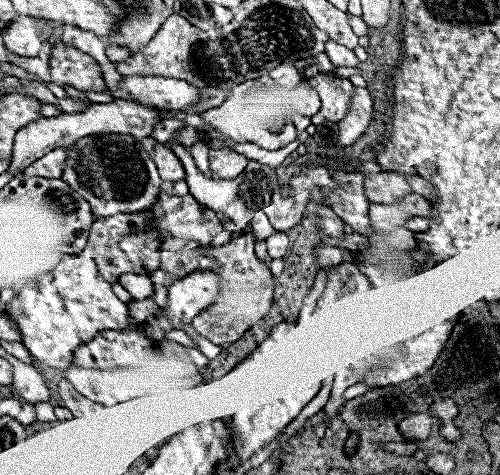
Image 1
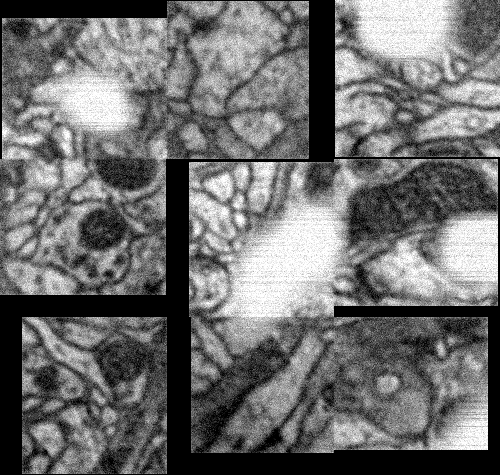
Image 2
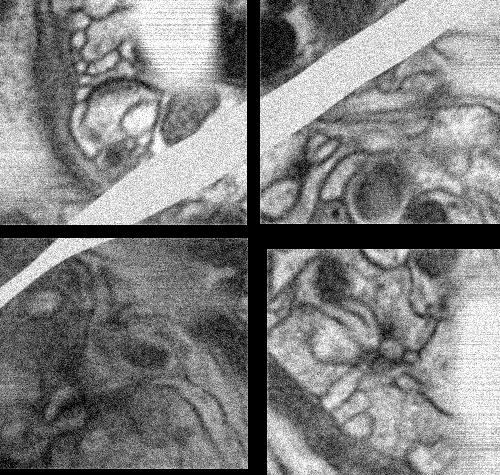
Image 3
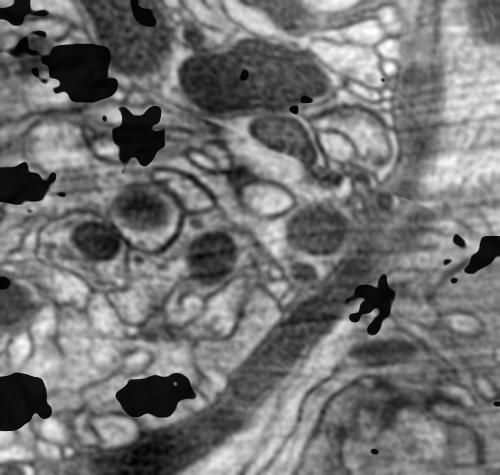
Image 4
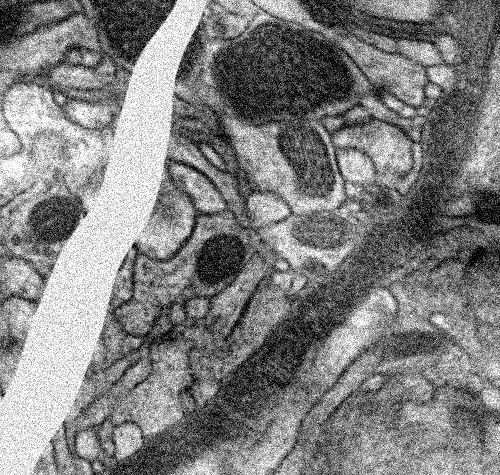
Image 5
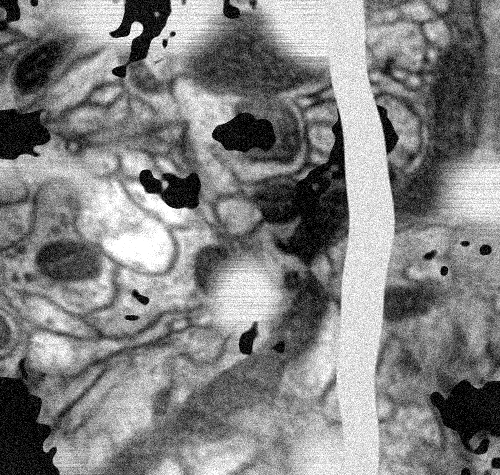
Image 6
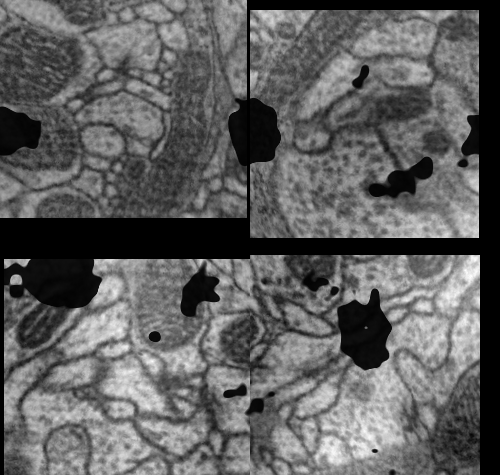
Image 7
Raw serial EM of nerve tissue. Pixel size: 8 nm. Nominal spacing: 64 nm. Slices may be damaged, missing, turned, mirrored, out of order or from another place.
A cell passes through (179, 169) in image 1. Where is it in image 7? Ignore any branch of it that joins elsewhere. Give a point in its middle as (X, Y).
(180, 438)

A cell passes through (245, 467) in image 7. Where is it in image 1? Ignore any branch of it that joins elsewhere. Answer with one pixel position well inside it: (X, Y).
(224, 165)

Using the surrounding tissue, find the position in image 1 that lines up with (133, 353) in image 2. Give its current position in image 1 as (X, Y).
(270, 177)

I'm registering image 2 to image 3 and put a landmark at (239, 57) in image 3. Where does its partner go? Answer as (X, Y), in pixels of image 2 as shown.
(391, 214)

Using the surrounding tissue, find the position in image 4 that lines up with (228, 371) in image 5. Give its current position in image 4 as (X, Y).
(235, 368)

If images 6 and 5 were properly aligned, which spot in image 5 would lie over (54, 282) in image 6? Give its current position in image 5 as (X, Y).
(38, 246)

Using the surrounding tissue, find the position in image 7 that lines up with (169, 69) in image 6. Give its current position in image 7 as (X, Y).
(200, 361)

